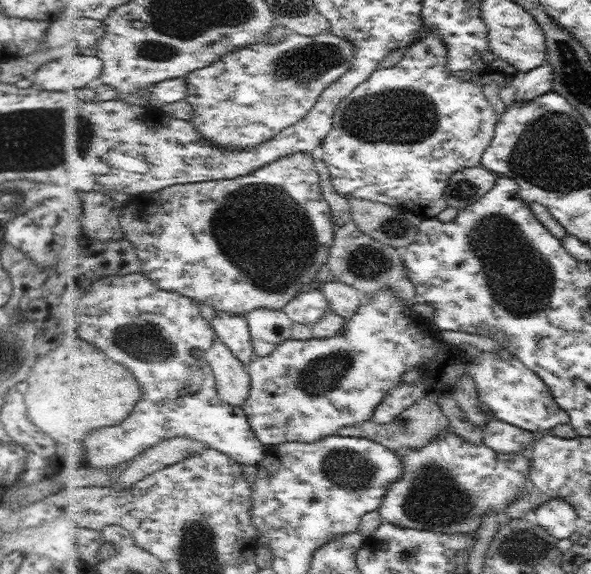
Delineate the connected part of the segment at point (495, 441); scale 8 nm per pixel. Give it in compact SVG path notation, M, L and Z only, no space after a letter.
M496 416L485 425L485 442L493 450L500 453L518 453L531 449L535 440L533 432L509 424Z

